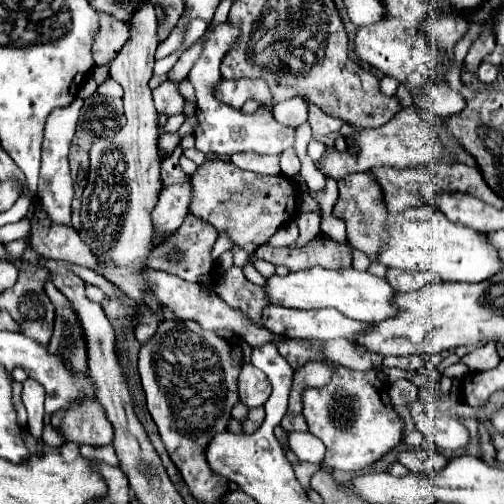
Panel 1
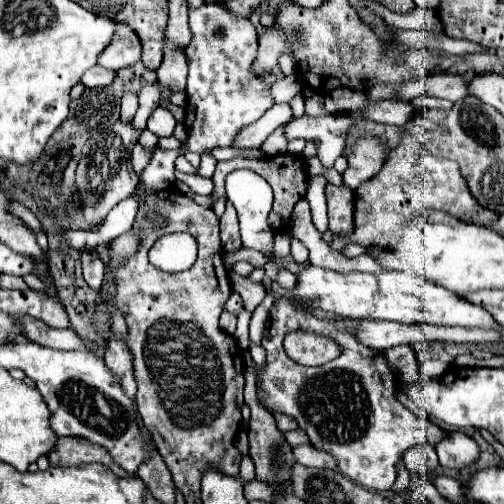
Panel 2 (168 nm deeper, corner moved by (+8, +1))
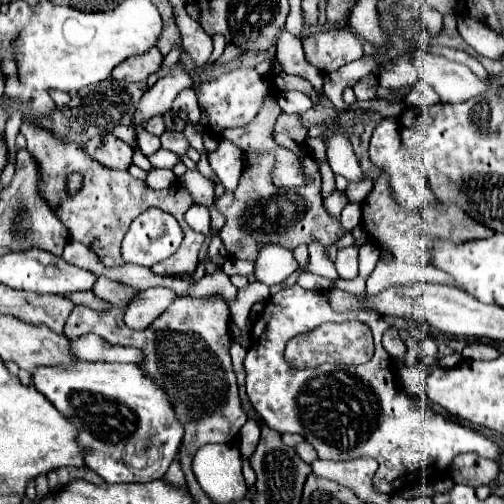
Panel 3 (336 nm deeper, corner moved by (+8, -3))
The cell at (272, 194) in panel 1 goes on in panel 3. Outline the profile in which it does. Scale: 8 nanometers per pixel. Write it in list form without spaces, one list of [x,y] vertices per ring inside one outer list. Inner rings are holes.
[[[282,114],[274,126],[274,140],[300,156],[306,170],[306,184],[302,188],[278,188],[272,182],[274,154],[262,154],[254,166],[244,166],[240,184],[234,192],[226,192],[216,200],[216,208],[224,214],[226,224],[220,230],[220,238],[230,254],[230,258],[254,260],[256,244],[274,242],[288,250],[294,250],[298,244],[308,244],[310,240],[320,240],[326,248],[334,244],[344,232],[338,218],[332,218],[324,208],[322,198],[322,180],[319,166],[306,150],[306,130],[300,126],[298,116]]]

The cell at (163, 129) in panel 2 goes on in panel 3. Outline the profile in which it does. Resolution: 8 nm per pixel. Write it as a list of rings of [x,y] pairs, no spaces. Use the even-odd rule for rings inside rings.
[[[166,130],[160,136],[160,140],[162,140],[162,148],[166,148],[166,150],[178,154],[178,156],[184,156],[188,152],[188,148],[190,148],[188,138],[182,132],[170,132],[170,130]]]

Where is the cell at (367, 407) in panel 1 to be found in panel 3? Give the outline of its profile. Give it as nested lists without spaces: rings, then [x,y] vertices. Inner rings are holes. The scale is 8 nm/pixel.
[[[302,286],[284,288],[278,294],[270,296],[266,300],[262,316],[254,322],[250,332],[250,350],[244,360],[246,368],[246,392],[256,408],[256,412],[262,416],[262,420],[276,432],[292,432],[304,436],[314,450],[318,452],[318,458],[322,460],[352,460],[352,458],[364,458],[370,456],[378,462],[378,470],[374,474],[374,488],[382,494],[394,494],[402,486],[406,486],[412,476],[416,476],[422,468],[434,468],[440,472],[446,472],[452,458],[462,452],[476,452],[484,458],[498,458],[498,446],[474,430],[452,422],[450,418],[444,418],[442,414],[430,414],[426,412],[422,404],[416,406],[416,402],[404,394],[404,390],[398,384],[396,372],[390,366],[390,354],[382,346],[382,334],[388,330],[388,322],[376,314],[368,312],[352,312],[352,314],[336,314],[328,306],[328,300],[318,290],[304,290]],[[358,320],[370,326],[374,334],[374,356],[366,364],[360,366],[340,366],[340,364],[322,364],[318,368],[308,370],[294,370],[284,360],[284,346],[286,336],[298,336],[310,332],[314,326],[326,324],[326,322],[350,322]]]

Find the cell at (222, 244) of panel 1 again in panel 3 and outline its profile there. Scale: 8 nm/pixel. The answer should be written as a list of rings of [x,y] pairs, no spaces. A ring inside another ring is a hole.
[[[220,140],[218,148],[208,156],[212,170],[226,188],[226,192],[236,190],[242,174],[242,150],[228,140]]]

